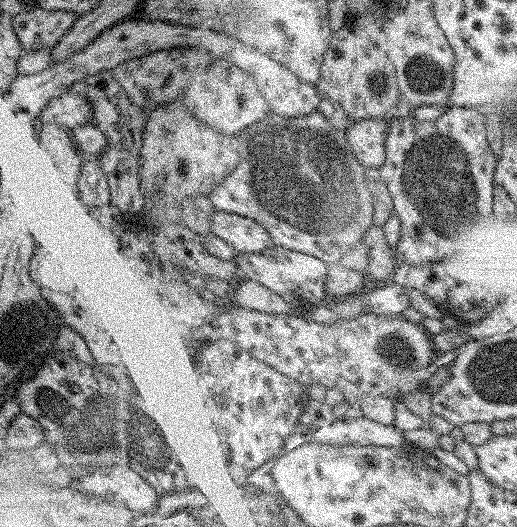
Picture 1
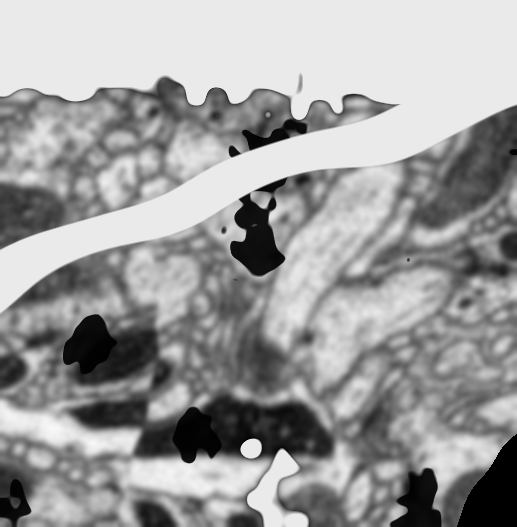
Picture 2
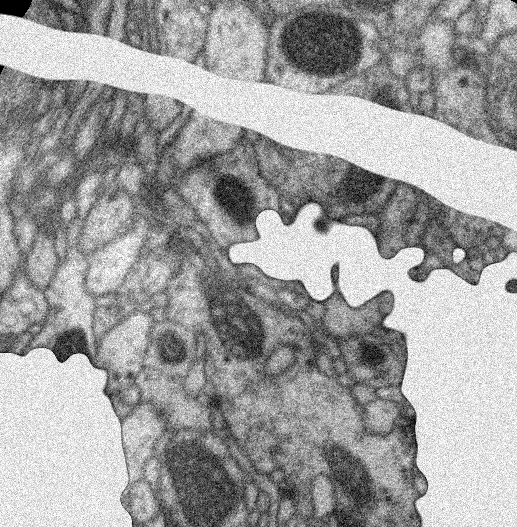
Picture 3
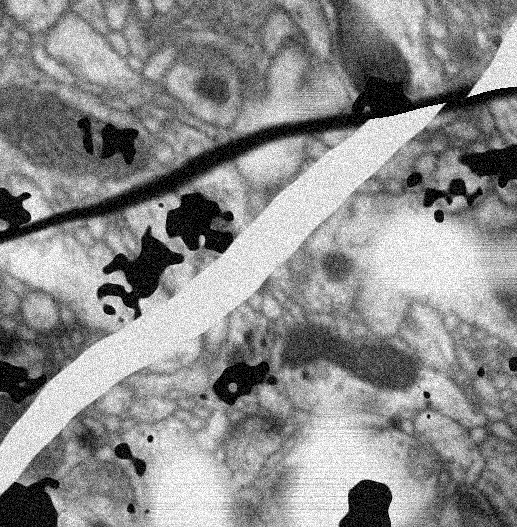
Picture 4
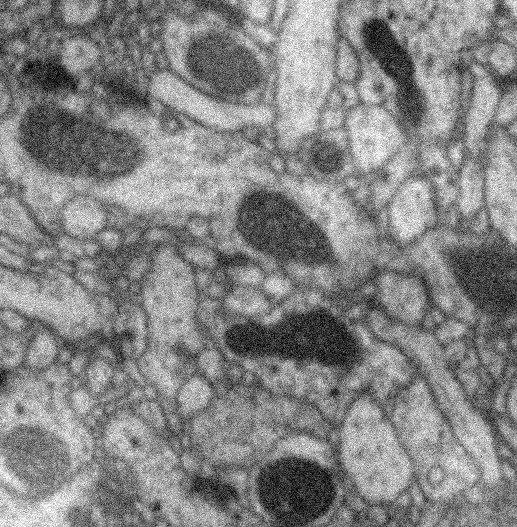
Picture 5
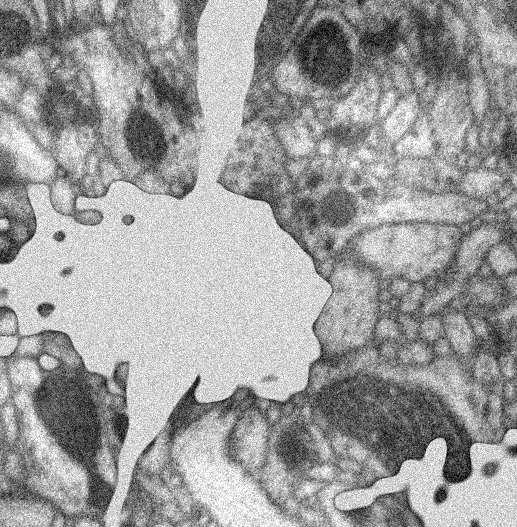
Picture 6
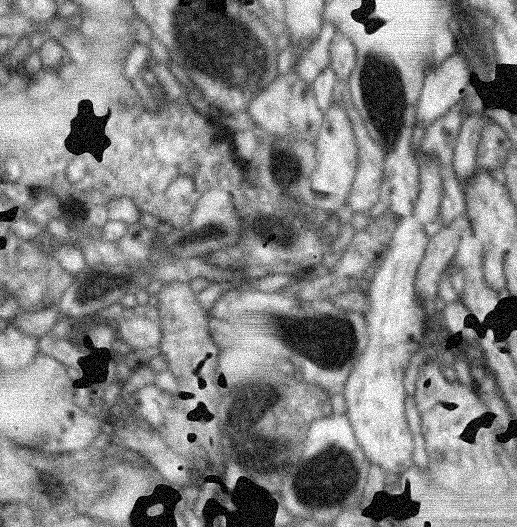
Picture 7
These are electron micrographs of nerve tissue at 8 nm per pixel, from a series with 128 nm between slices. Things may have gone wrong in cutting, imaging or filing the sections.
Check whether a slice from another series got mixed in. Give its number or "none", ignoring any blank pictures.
1

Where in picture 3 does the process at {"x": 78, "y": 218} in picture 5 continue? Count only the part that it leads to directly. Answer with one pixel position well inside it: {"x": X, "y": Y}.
{"x": 380, "y": 412}

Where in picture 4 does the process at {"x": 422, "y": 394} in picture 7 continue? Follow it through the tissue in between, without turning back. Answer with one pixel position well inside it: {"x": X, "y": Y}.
{"x": 460, "y": 454}

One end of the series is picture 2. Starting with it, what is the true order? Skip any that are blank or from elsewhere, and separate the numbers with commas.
2, 6, 4, 5, 3, 7

